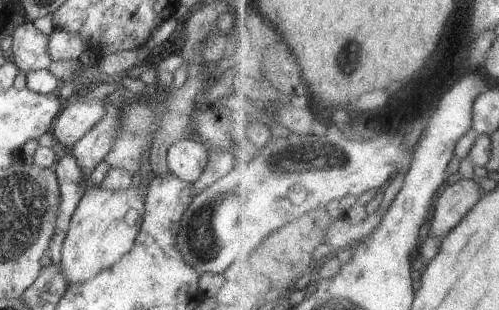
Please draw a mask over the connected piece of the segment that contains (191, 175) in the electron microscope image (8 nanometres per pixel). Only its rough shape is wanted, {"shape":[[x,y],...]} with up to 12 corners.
{"shape":[[178,140],[167,151],[169,171],[193,184],[206,169],[207,145]]}

